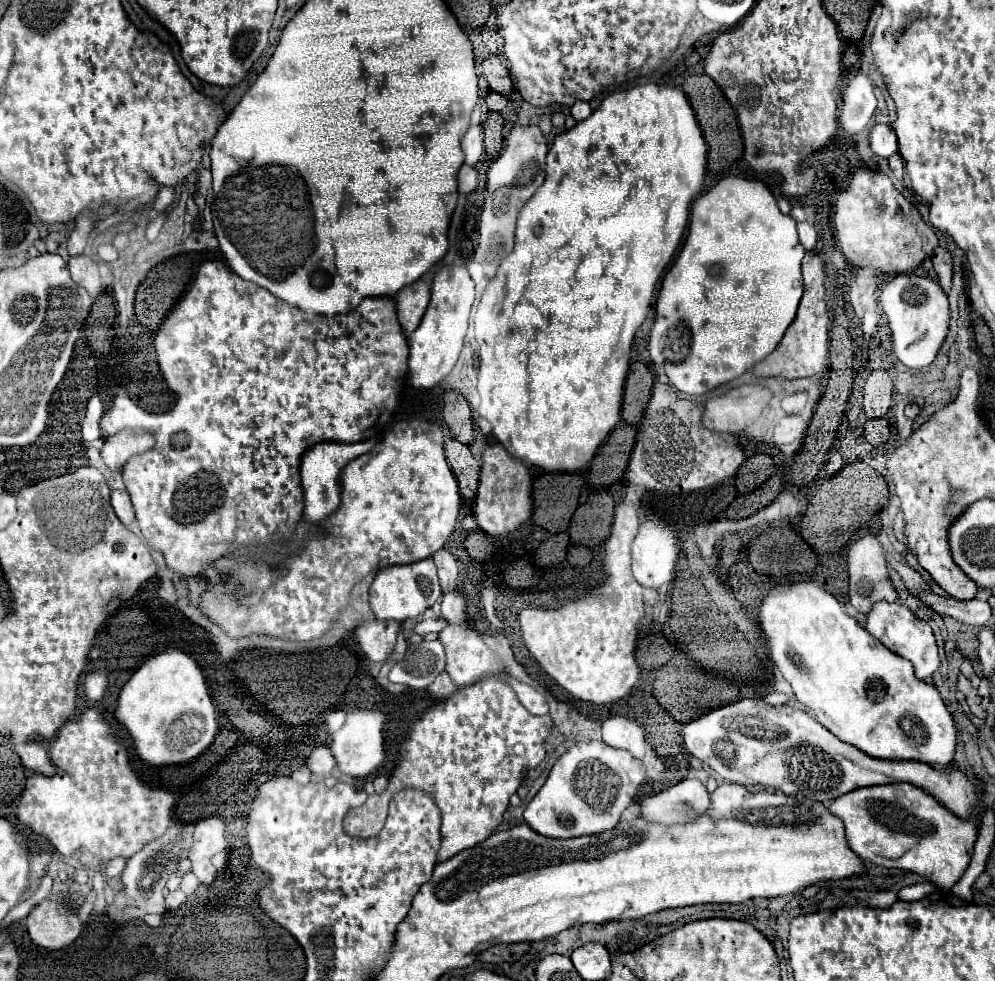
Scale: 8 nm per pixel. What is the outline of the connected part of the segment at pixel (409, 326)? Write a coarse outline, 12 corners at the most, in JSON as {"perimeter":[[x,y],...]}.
{"perimeter":[[422,280],[394,296],[406,334],[414,332],[430,302]]}

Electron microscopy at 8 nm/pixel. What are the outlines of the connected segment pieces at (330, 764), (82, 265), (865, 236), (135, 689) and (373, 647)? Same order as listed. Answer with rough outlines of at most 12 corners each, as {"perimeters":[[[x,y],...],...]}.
{"perimeters":[[[326,746],[312,750],[308,768],[328,776],[336,766]],[[72,256],[72,280],[96,298],[102,290],[98,264],[86,256]],[[860,168],[833,222],[852,266],[916,268],[934,228],[882,172]],[[178,650],[146,660],[114,718],[150,766],[214,742],[206,678]],[[368,622],[354,636],[368,662],[386,662],[400,622]]]}

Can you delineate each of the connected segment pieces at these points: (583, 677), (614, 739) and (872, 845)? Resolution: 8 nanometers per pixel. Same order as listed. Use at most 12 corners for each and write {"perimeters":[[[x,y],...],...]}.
{"perimeters":[[[622,502],[606,582],[520,612],[548,676],[580,700],[622,700],[640,676],[636,622],[658,590],[632,578],[638,512]],[[624,716],[602,724],[602,740],[644,758],[644,728]],[[910,782],[852,790],[830,812],[862,860],[944,890],[976,816]]]}

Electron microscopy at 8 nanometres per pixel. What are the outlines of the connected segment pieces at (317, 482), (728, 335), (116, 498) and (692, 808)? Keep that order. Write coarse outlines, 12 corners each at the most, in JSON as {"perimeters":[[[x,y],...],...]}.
{"perimeters":[[[376,440],[322,442],[302,458],[304,518],[316,524],[340,504],[340,472]],[[756,180],[692,204],[650,358],[706,394],[780,344],[796,222]],[[126,490],[112,492],[114,512],[124,526],[134,522]],[[686,778],[644,798],[642,818],[670,826],[704,814],[710,796]]]}

